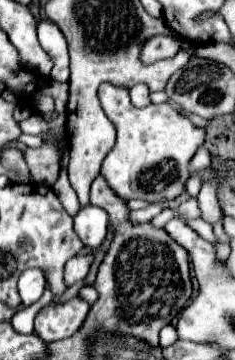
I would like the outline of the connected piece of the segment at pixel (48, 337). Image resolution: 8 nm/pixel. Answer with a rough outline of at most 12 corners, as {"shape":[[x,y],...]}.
{"shape":[[83,298],[51,302],[35,316],[43,342],[81,328],[89,304]]}

